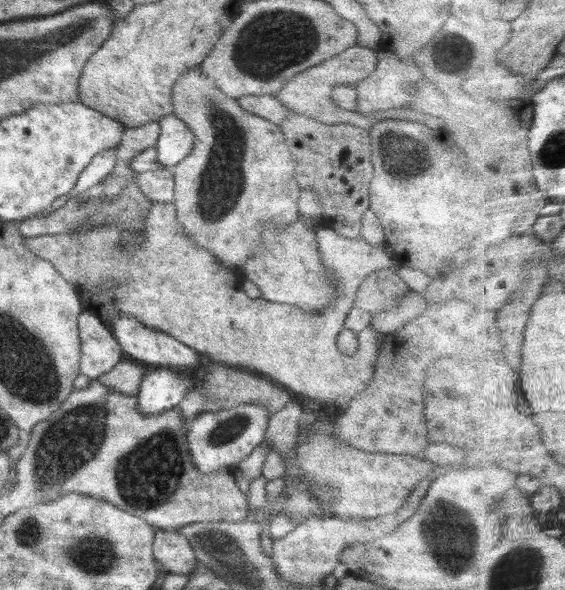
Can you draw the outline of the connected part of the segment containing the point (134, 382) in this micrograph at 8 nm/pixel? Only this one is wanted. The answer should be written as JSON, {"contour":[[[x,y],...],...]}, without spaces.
{"contour":[[[121,359],[111,372],[99,376],[97,380],[111,391],[121,395],[136,395],[143,377],[145,377],[143,365]]]}

